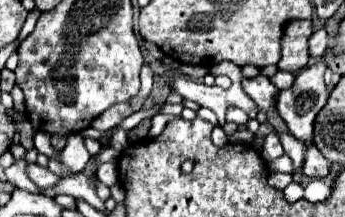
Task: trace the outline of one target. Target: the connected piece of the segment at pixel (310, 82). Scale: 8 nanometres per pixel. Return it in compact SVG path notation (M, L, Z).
M321 58L317 64L303 68L291 88L281 90L275 98L275 110L287 122L289 132L307 142L313 138L313 120L327 102L327 86L323 74L327 60Z

